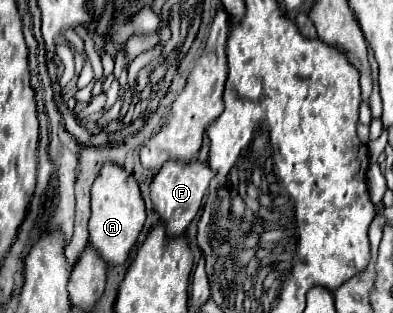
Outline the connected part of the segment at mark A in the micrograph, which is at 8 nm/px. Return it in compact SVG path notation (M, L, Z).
M104 163L92 185L92 217L90 217L90 245L104 257L106 263L122 265L128 259L132 245L138 239L146 219L144 201L136 179L116 163Z

